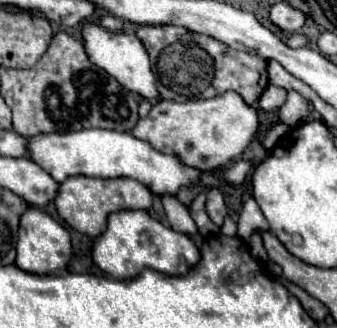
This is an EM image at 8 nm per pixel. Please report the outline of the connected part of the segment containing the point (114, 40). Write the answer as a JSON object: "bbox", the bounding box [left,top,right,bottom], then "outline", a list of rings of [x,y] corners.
{"bbox":[83,24,159,100],"outline":[[[85,24],[83,38],[85,38],[85,48],[87,48],[87,54],[89,54],[91,62],[95,62],[99,68],[103,68],[107,74],[111,74],[127,90],[137,92],[137,94],[141,94],[147,100],[159,100],[157,76],[153,74],[153,68],[151,68],[151,62],[149,62],[149,54],[145,50],[143,42],[135,34],[109,32],[109,30],[101,28],[101,26]]]}

